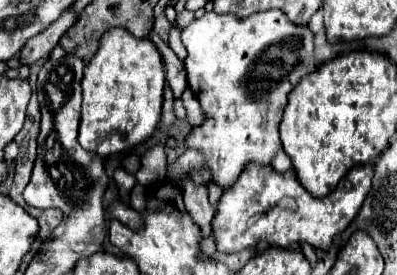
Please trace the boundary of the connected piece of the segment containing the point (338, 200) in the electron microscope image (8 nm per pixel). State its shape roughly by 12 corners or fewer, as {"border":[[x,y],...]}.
{"border":[[246,164],[212,218],[222,254],[258,242],[328,250],[374,168],[314,198],[294,170]]}

